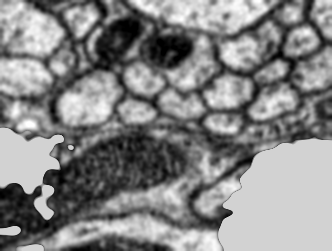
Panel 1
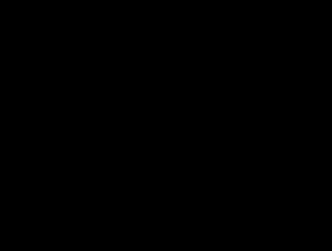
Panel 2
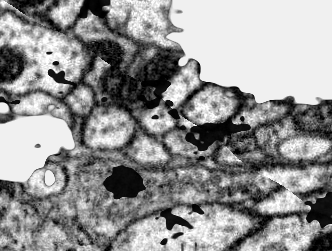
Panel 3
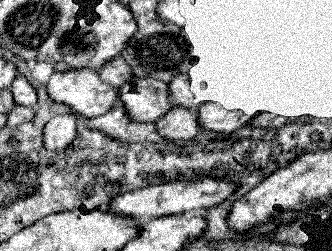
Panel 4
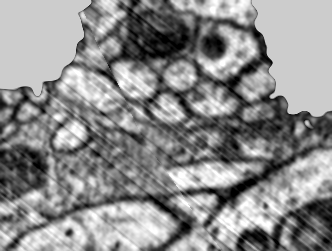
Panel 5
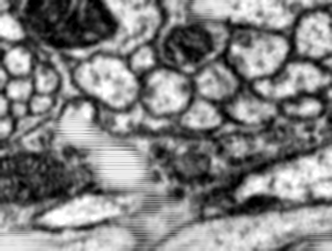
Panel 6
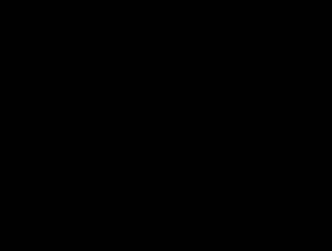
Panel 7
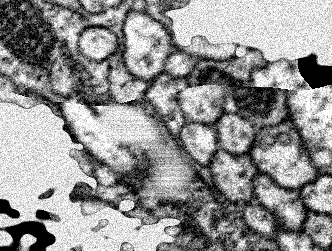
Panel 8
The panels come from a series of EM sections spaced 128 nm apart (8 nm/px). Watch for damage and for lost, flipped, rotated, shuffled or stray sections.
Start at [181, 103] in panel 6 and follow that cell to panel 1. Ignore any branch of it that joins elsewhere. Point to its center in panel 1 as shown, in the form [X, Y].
[89, 101]

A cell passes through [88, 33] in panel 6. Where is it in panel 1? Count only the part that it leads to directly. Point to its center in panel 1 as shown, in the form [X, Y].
[6, 24]

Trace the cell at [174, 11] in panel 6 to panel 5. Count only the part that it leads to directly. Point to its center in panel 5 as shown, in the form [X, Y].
[154, 34]

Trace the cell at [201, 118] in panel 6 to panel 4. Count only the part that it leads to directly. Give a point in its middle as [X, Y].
[181, 124]

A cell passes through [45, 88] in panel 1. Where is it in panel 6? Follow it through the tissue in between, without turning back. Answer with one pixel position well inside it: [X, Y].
[109, 80]

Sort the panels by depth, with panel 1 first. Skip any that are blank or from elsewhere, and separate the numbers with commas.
1, 3, 5, 4, 8, 6

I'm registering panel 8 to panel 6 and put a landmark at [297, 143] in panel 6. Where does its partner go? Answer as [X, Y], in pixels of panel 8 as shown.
[237, 245]

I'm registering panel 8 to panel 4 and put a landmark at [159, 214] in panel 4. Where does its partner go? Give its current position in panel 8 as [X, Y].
[104, 166]

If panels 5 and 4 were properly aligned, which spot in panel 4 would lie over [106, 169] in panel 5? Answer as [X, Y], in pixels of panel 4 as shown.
[89, 172]

